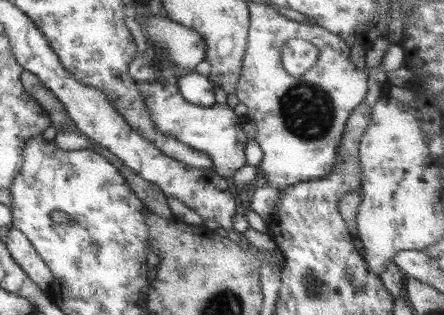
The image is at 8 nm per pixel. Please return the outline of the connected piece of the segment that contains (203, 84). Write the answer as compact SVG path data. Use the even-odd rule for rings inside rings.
M183 73L176 82L183 99L190 104L211 107L216 105L214 84L208 76L197 73Z

